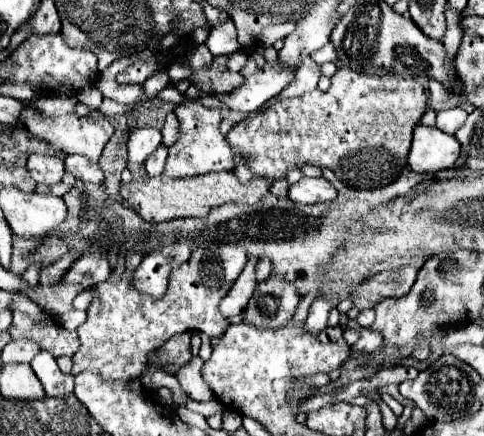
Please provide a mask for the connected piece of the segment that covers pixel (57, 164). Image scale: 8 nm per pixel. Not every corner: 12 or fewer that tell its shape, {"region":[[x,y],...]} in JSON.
{"region":[[30,155],[28,173],[36,183],[62,181],[64,161],[52,155]]}

